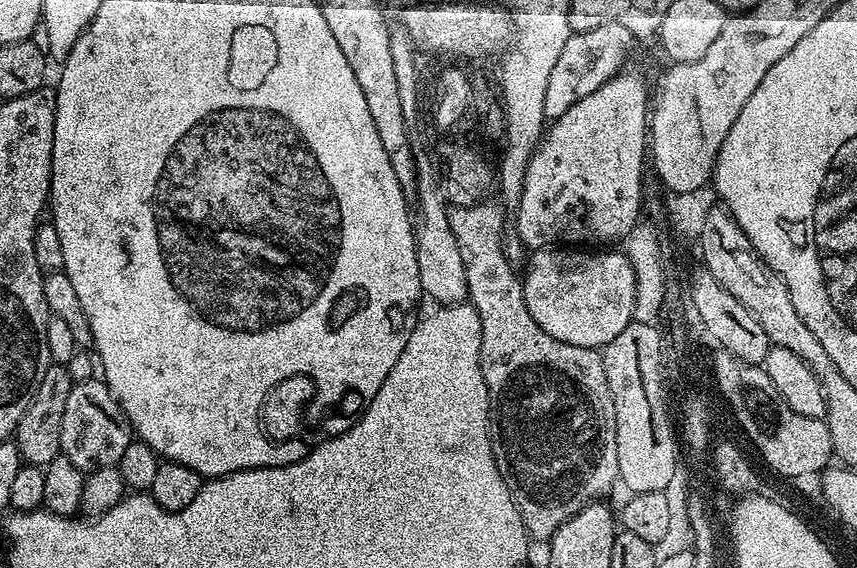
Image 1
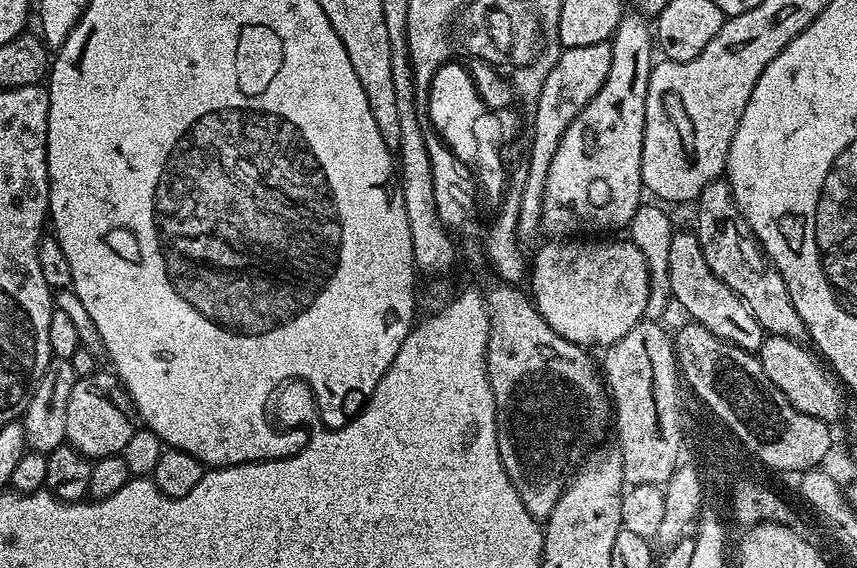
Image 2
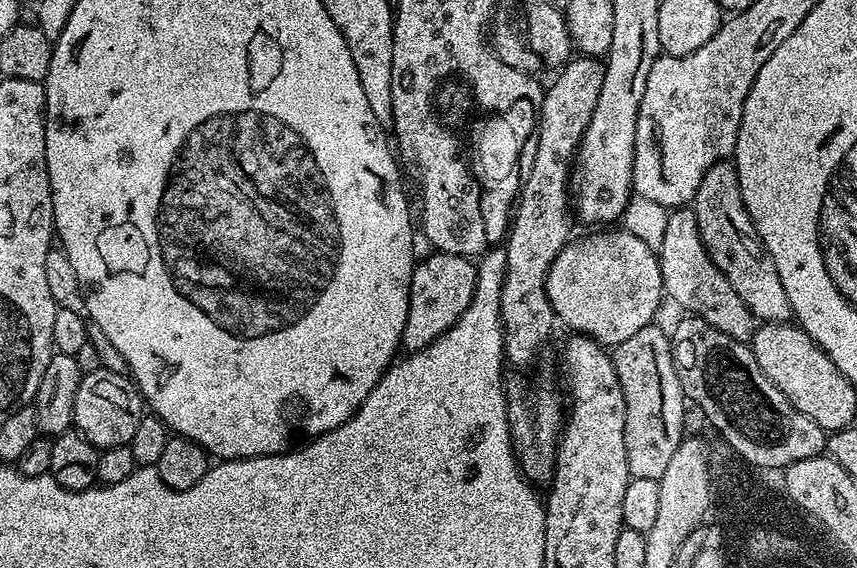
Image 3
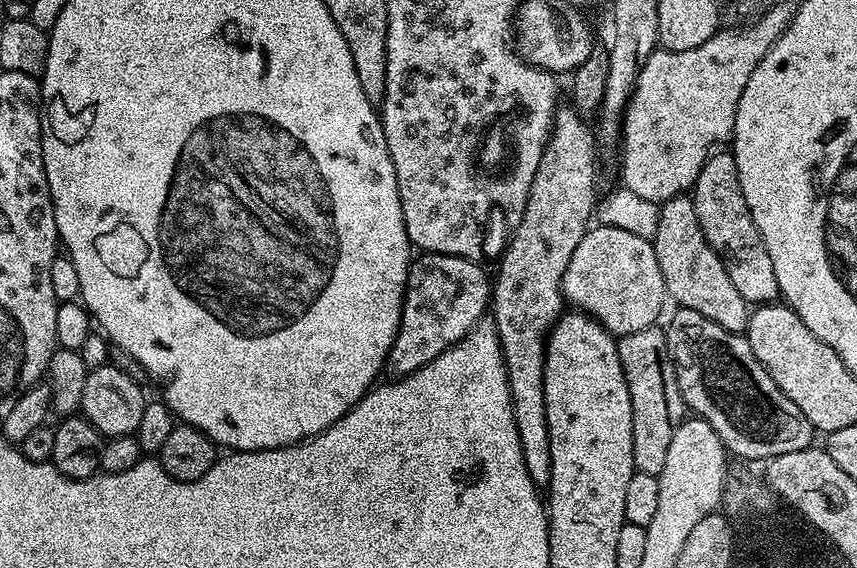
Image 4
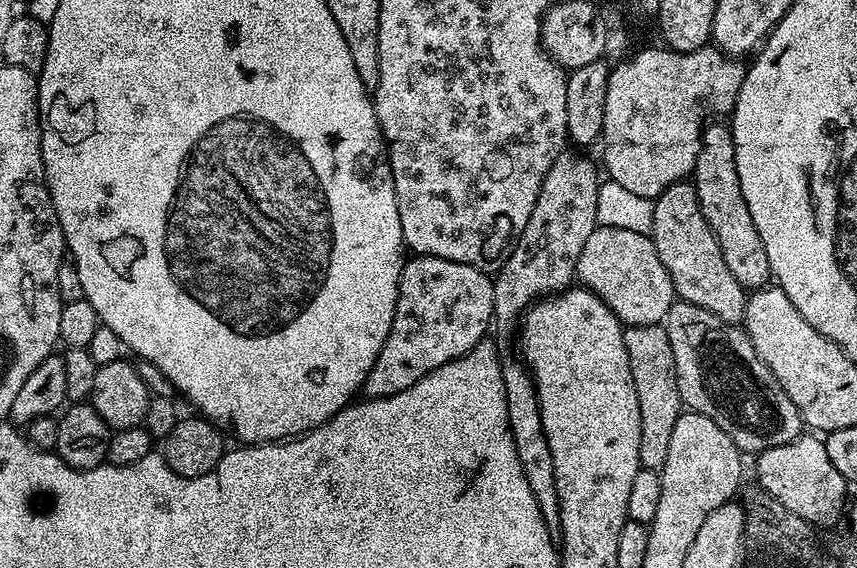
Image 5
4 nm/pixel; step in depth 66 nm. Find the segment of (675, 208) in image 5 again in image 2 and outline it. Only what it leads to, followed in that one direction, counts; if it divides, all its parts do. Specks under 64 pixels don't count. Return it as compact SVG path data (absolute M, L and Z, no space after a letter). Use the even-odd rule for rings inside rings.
M677 231L670 242L670 290L672 299L681 304L689 312L695 323L706 326L710 334L722 338L728 344L738 346L747 352L759 353L766 335L764 327L750 314L743 302L706 266L706 258L702 258L702 246L698 242L695 231Z

